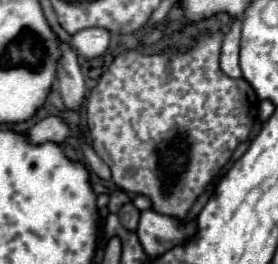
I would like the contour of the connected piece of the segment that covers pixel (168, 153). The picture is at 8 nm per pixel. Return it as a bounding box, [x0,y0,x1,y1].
[87,32,259,218]

